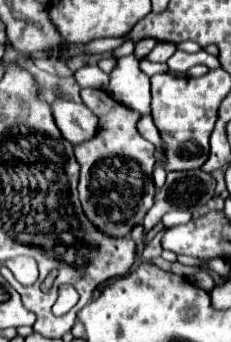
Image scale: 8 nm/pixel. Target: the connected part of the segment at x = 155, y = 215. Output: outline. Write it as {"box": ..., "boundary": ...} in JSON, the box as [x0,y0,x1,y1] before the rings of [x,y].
{"box":[144,169,214,229],"boundary":[[[202,169],[170,171],[164,187],[158,189],[154,197],[152,209],[144,217],[144,227],[152,229],[168,211],[182,209],[196,213],[214,197],[214,187],[214,177],[210,173],[204,173]]]}

